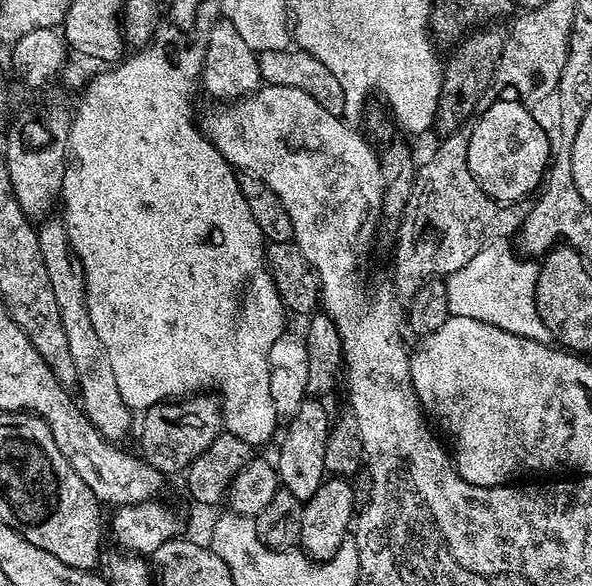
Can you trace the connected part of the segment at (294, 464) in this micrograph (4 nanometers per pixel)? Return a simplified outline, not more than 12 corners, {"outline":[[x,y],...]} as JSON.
{"outline":[[307,398],[288,417],[275,467],[307,501],[326,480],[331,415]]}

